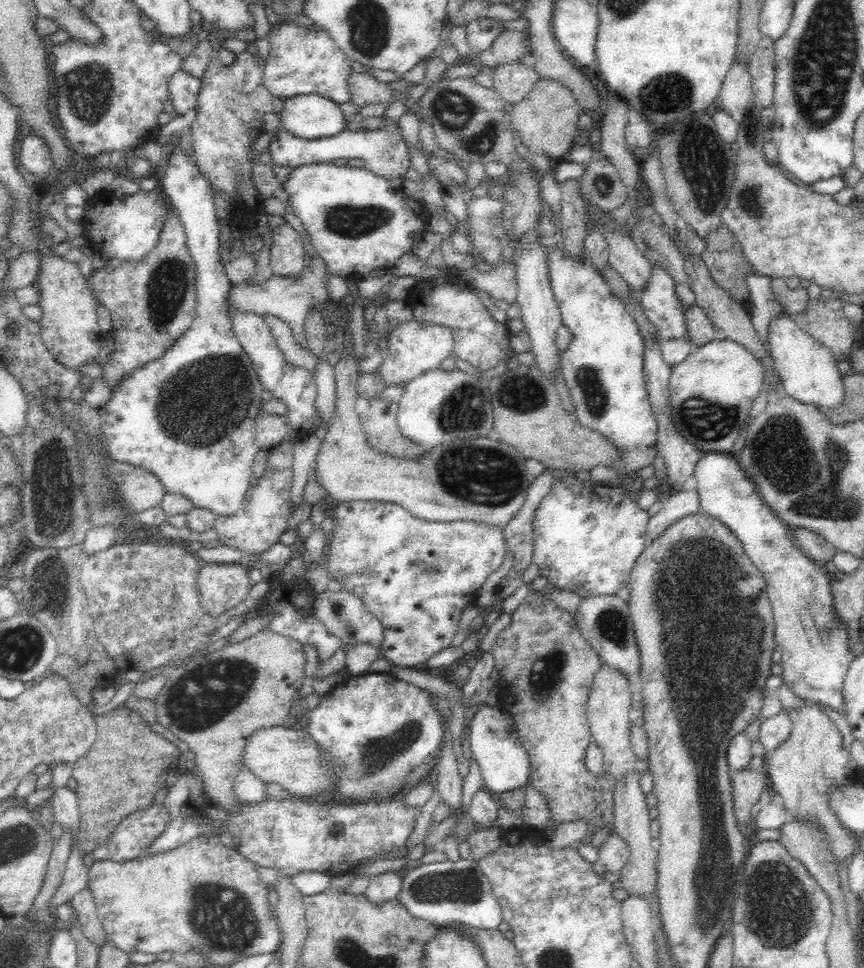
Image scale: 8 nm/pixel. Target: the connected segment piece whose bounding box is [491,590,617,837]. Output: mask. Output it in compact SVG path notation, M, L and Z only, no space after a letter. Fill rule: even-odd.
M532 590L512 612L510 626L497 636L491 650L495 660L495 682L499 687L499 704L513 718L515 734L519 736L520 745L530 760L532 787L548 801L549 820L554 823L584 821L587 834L591 837L600 828L614 833L614 790L617 782L604 771L598 776L592 773L585 762L586 750L592 742L587 702L592 678L602 665L601 658L592 645L582 638L572 613L560 609Z

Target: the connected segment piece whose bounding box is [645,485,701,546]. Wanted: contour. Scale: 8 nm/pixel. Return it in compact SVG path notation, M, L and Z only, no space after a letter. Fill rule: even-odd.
M688 486L673 494L667 494L663 498L663 507L647 522L646 546L661 536L671 524L680 520L683 516L701 512L699 508L699 494L695 486Z

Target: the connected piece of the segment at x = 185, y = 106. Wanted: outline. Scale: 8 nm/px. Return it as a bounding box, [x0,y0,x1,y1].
[169,73,201,116]

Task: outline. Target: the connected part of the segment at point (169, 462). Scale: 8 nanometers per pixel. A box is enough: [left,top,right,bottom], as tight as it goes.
[99,147,265,515]

